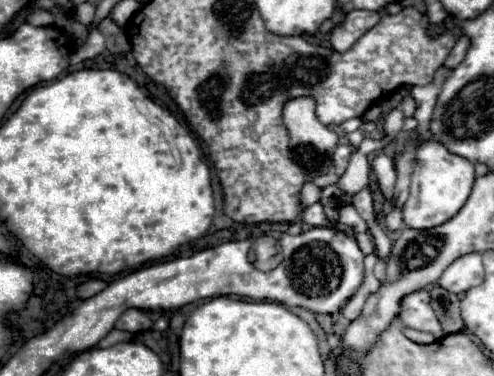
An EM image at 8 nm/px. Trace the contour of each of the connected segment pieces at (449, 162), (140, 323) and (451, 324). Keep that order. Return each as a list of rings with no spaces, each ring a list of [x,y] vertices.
[[[428,140],[416,150],[416,164],[410,178],[410,196],[404,206],[404,224],[408,228],[434,228],[450,220],[468,200],[474,184],[474,164],[462,156],[454,156],[436,140]]]
[[[130,308],[118,318],[116,328],[118,330],[126,330],[126,332],[142,332],[142,330],[150,330],[152,328],[152,320],[142,310]]]
[[[432,286],[430,296],[432,296],[432,308],[434,308],[444,332],[446,334],[460,332],[464,322],[460,318],[460,300],[456,298],[456,294],[446,292],[440,286]]]

